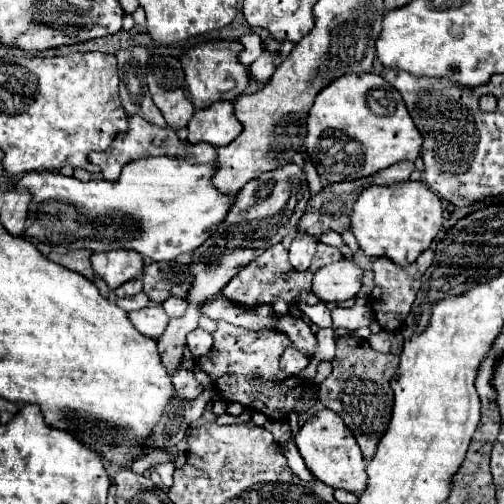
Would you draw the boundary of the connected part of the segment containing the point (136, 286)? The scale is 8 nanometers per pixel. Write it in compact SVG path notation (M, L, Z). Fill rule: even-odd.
M131 280L131 282L125 282L123 286L119 286L115 290L117 296L135 296L141 292L141 280Z

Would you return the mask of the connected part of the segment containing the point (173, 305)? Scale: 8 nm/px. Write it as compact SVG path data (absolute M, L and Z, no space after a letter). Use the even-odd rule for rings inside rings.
M169 298L169 300L163 302L163 308L169 314L169 318L179 318L181 314L185 314L185 300Z

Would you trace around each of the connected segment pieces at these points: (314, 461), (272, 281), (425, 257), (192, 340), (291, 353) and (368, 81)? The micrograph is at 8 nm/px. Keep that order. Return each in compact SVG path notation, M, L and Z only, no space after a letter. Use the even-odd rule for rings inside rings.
M319 410L315 412L299 430L299 434L295 436L295 444L305 460L305 466L309 468L309 472L321 480L323 484L353 494L361 494L367 486L367 472L365 472L365 460L363 454L357 446L357 440L353 438L353 434L349 432L349 428L343 424L343 420L333 412L333 410Z
M277 244L277 246L271 246L269 250L265 250L265 254L261 254L261 258L255 258L253 262L249 262L249 266L245 266L245 270L239 272L223 288L223 294L239 304L265 304L265 302L271 302L275 296L281 296L285 302L295 302L297 298L305 300L307 294L311 294L311 290L309 290L311 278L313 278L311 272L307 272L307 278L305 278L305 274L295 272L289 264L287 250L281 244ZM283 274L289 274L289 280L283 280Z
M425 250L411 266L399 268L397 264L393 264L389 258L377 258L373 264L373 272L375 272L375 288L371 292L371 308L375 312L375 320L381 324L383 330L387 332L397 332L401 330L413 300L419 292L421 286L421 276L425 274L425 270L433 264L433 250Z
M201 328L193 330L193 332L187 336L187 346L189 346L189 350L191 350L191 354L193 354L195 358L205 356L205 354L211 350L211 344L213 344L211 334L205 332L205 330L201 330Z
M287 346L287 350L281 356L281 368L291 376L299 374L305 366L309 366L309 362L311 362L311 354L305 354L295 346Z
M345 74L315 98L307 116L307 154L327 182L359 180L397 162L415 162L423 138L413 124L401 94L379 74Z

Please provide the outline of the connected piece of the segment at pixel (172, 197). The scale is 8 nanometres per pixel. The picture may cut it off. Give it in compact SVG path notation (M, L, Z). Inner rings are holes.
M149 156L133 160L123 166L123 172L117 182L107 180L89 180L79 182L77 178L67 178L59 172L31 172L25 174L17 186L29 188L33 194L29 206L29 218L23 232L23 238L29 240L43 256L49 252L69 252L77 248L87 248L91 252L109 252L109 250L135 250L141 256L149 256L155 262L175 260L183 252L191 252L205 242L205 238L217 232L217 226L225 220L235 198L221 194L211 178L217 170L217 164L191 164L173 156Z

